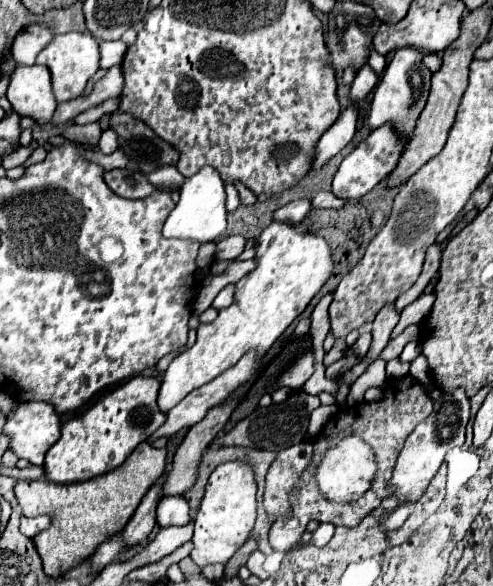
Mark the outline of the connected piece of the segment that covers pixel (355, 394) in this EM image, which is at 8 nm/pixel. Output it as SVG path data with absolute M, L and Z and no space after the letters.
M376 359L368 365L368 369L354 381L350 391L350 403L362 403L364 391L370 387L382 387L386 383L386 361Z

